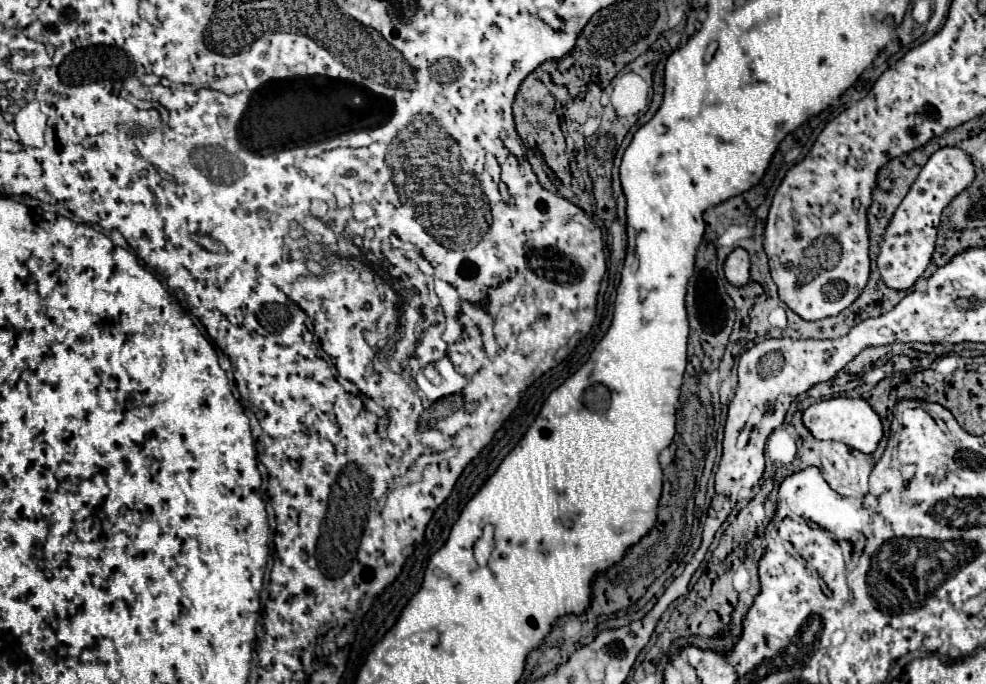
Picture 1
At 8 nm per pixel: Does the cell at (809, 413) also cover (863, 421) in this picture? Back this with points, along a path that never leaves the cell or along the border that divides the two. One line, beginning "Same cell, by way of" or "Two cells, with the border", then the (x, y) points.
Same cell, by way of (836, 408)

